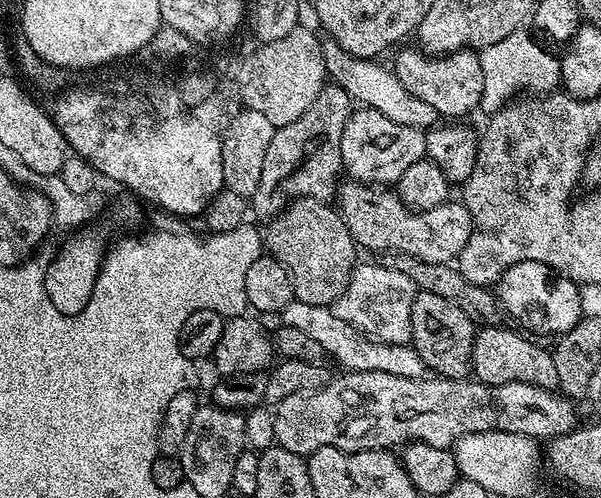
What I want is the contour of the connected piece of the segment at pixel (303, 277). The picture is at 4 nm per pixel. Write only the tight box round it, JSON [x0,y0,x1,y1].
[263,196,359,306]

